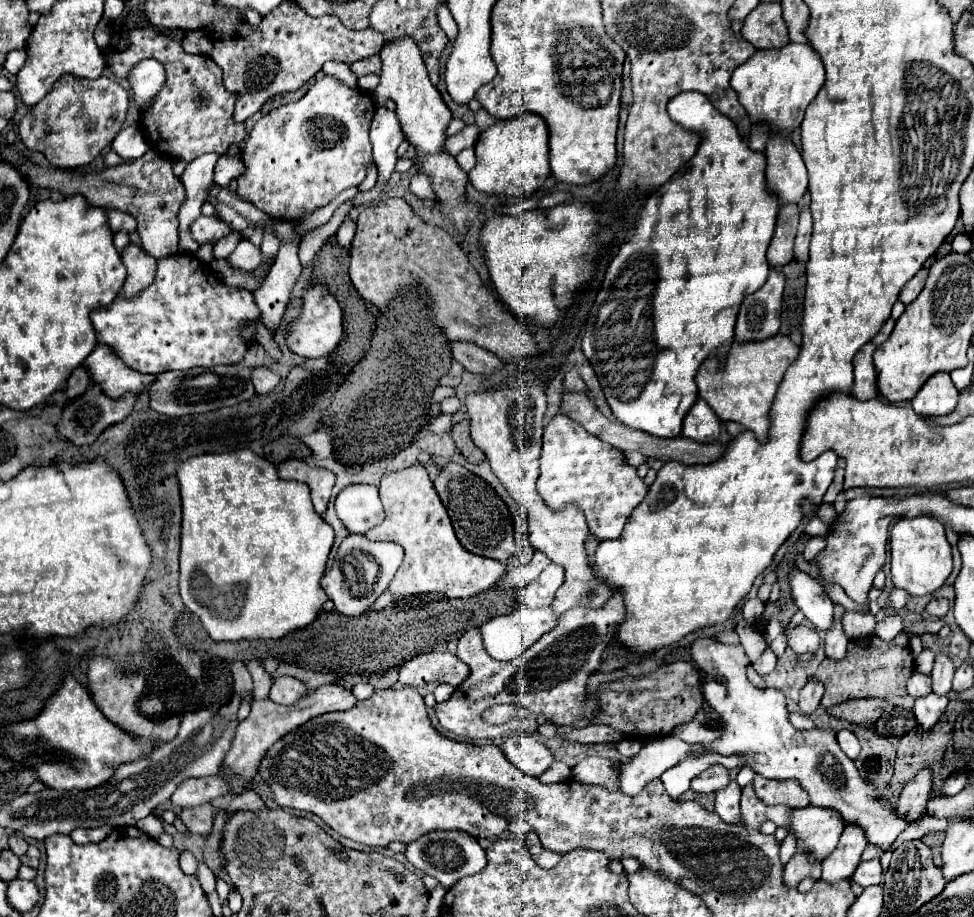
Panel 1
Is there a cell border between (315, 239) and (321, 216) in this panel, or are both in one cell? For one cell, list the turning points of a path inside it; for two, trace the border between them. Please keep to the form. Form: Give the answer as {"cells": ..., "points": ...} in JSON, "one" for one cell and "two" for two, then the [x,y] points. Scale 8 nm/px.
{"cells":"two","points":[[315,229],[326,224],[332,218],[337,208],[341,206],[344,202],[348,200],[352,201]]}

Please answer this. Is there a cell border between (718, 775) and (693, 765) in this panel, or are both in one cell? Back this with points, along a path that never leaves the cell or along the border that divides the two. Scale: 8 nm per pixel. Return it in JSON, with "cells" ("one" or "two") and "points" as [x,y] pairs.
{"cells":"two","points":[[690,792],[691,781],[714,764],[721,764],[729,769]]}

